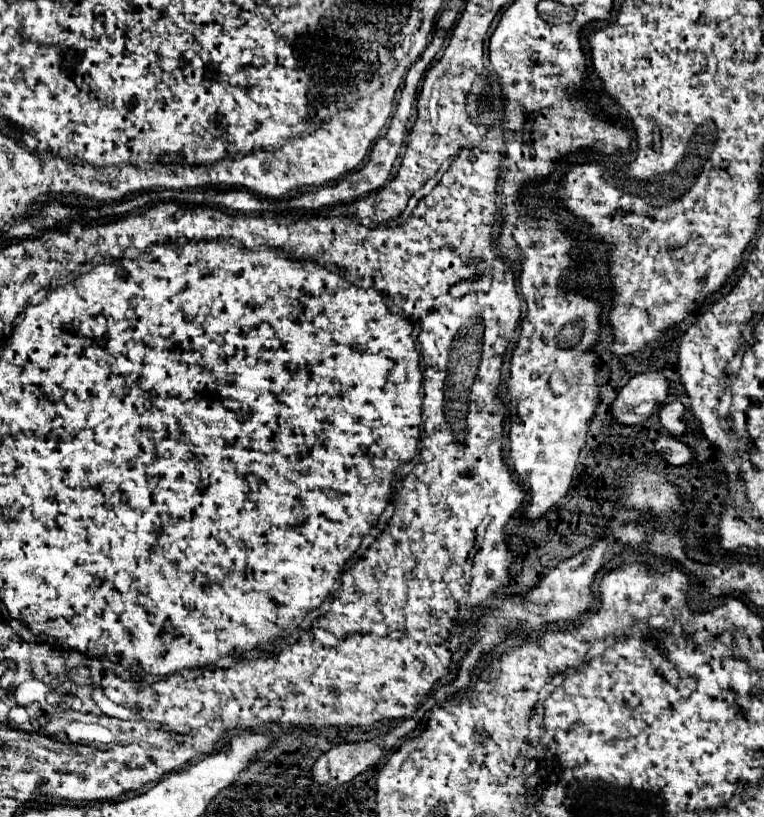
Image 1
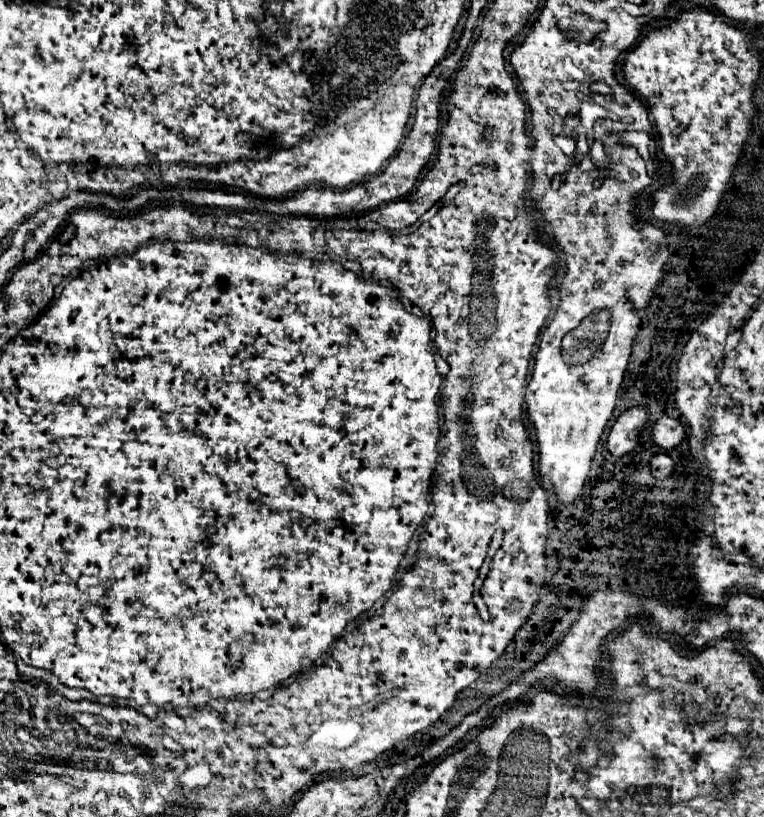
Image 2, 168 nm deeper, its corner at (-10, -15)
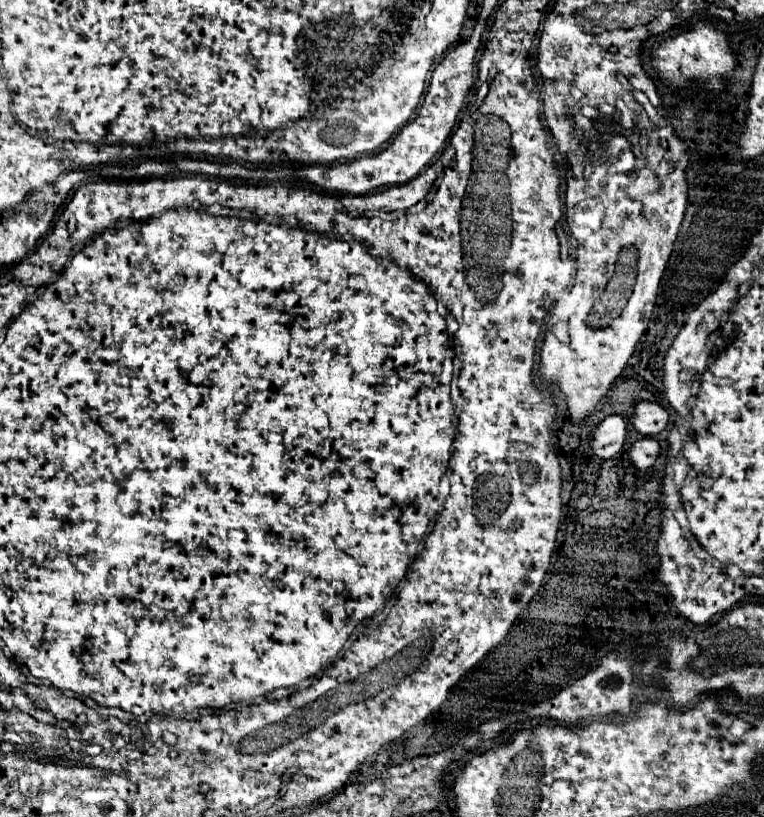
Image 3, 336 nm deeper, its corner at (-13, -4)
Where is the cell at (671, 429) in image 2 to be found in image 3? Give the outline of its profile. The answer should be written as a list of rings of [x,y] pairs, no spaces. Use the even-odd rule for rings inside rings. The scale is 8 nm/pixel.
[[[640,401],[634,407],[634,413],[630,417],[630,423],[636,431],[642,435],[656,435],[660,433],[668,423],[668,413],[658,403],[652,401]]]

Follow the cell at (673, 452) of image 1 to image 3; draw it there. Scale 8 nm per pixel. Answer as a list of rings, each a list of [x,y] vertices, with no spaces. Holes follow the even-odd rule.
[[[644,437],[640,441],[634,441],[630,451],[628,451],[628,459],[632,461],[632,465],[640,471],[646,471],[650,469],[656,459],[658,459],[658,451],[660,451],[660,445],[658,441],[650,439],[650,437]]]

